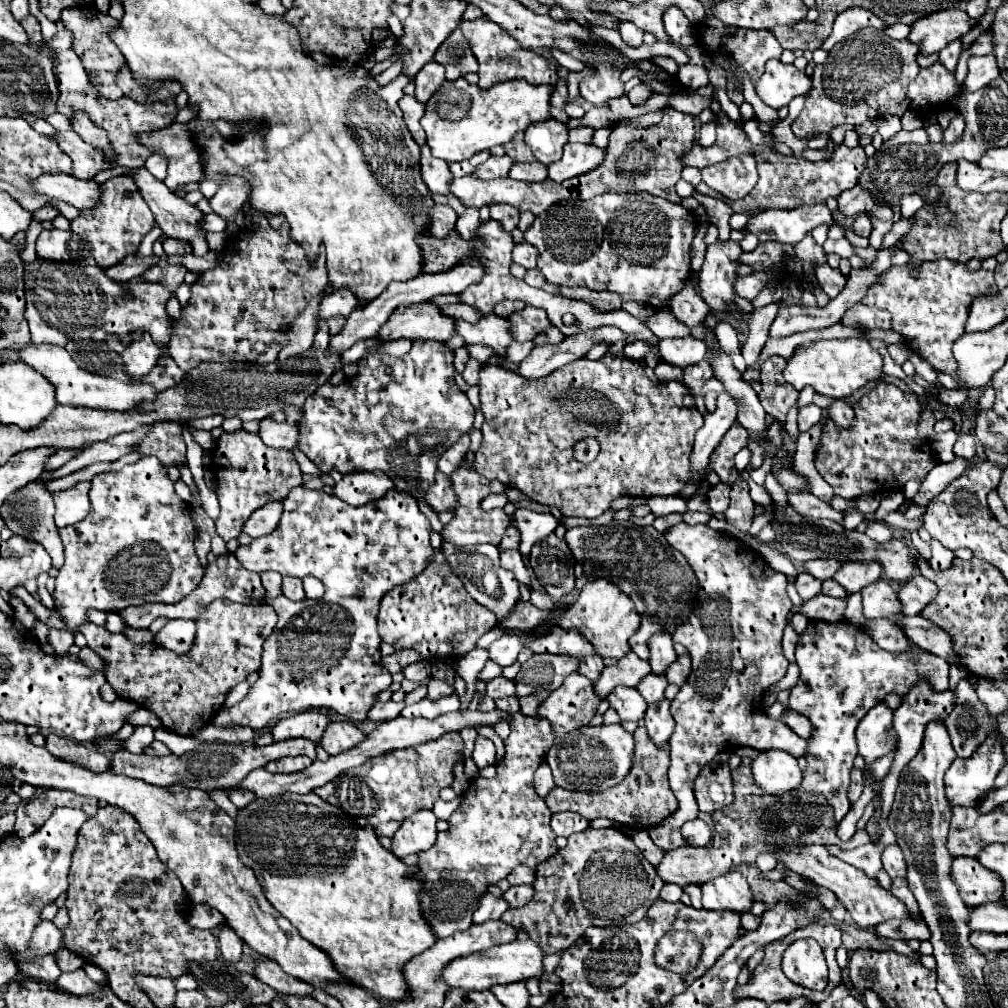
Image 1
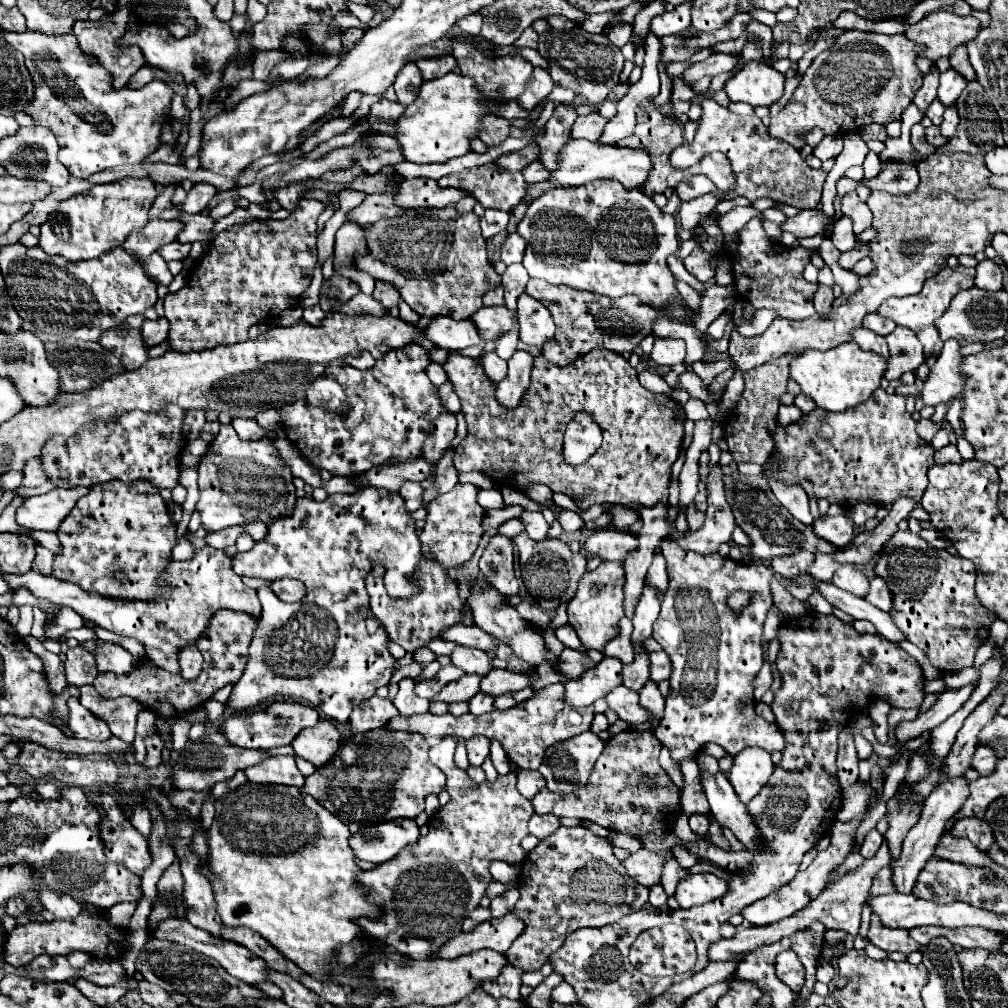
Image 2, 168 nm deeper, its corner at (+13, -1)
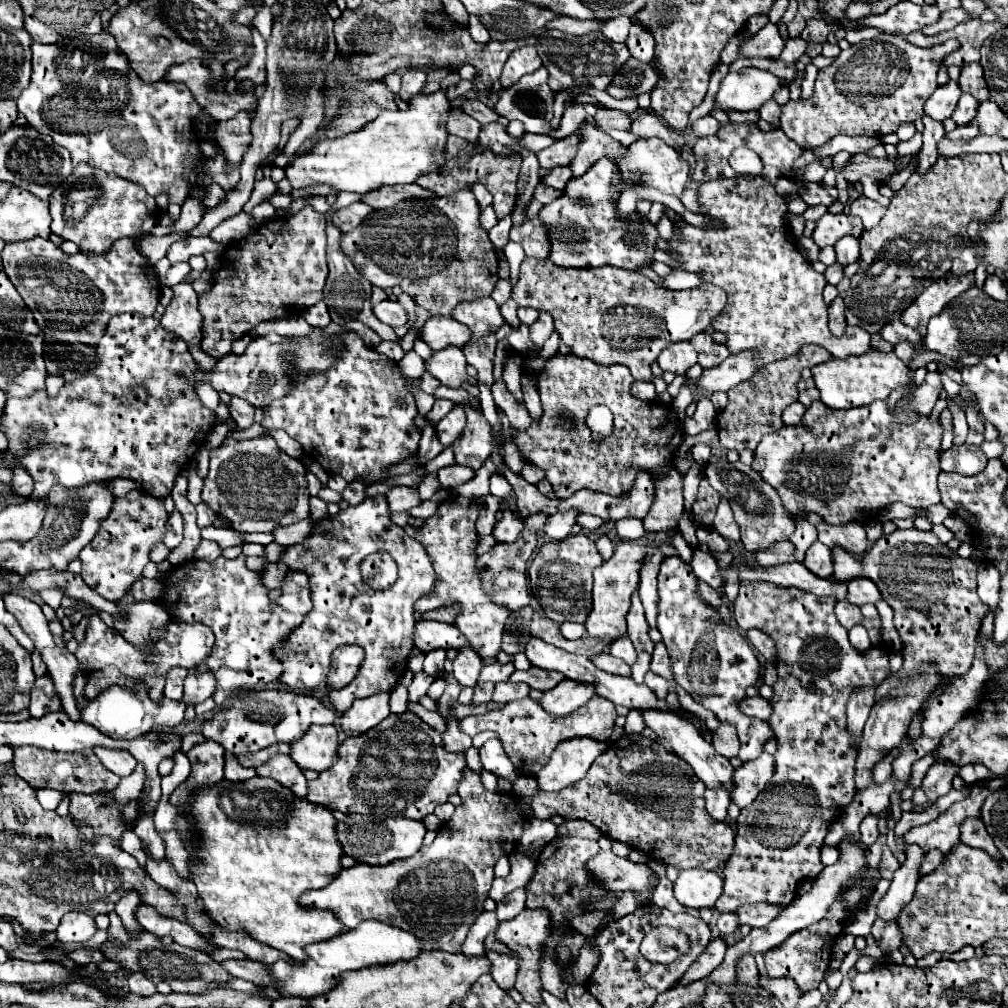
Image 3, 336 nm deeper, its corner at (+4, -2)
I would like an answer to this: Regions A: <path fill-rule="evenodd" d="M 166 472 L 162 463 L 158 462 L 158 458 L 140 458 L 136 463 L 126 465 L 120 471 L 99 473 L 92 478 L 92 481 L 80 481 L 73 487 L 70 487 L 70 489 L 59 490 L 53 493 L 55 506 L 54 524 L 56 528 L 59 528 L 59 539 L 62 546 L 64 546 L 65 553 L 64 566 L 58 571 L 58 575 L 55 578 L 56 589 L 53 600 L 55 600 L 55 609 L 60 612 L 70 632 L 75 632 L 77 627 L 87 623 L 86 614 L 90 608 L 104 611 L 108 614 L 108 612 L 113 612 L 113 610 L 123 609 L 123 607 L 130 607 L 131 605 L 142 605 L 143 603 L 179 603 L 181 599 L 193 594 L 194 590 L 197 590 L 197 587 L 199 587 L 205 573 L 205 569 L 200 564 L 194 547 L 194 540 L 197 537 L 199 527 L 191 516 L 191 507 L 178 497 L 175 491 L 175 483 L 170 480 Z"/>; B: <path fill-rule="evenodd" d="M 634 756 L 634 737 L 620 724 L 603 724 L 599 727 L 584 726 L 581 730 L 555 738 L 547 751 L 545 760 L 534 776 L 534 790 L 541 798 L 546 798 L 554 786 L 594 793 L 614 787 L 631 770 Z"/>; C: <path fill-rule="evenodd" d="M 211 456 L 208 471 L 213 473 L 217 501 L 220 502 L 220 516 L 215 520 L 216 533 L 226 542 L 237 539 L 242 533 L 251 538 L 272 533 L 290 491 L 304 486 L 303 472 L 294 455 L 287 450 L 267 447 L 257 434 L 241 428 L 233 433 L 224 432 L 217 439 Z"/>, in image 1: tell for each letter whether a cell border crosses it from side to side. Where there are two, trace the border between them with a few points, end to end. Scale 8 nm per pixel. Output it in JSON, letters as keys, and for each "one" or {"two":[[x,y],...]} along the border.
{"A":{"two":[[91,481],[88,492],[90,506],[85,516],[72,525],[59,528]]},"B":{"two":[[544,760],[549,766],[555,785]]},"C":{"two":[[282,502],[273,501],[257,508],[241,525],[242,532]]}}

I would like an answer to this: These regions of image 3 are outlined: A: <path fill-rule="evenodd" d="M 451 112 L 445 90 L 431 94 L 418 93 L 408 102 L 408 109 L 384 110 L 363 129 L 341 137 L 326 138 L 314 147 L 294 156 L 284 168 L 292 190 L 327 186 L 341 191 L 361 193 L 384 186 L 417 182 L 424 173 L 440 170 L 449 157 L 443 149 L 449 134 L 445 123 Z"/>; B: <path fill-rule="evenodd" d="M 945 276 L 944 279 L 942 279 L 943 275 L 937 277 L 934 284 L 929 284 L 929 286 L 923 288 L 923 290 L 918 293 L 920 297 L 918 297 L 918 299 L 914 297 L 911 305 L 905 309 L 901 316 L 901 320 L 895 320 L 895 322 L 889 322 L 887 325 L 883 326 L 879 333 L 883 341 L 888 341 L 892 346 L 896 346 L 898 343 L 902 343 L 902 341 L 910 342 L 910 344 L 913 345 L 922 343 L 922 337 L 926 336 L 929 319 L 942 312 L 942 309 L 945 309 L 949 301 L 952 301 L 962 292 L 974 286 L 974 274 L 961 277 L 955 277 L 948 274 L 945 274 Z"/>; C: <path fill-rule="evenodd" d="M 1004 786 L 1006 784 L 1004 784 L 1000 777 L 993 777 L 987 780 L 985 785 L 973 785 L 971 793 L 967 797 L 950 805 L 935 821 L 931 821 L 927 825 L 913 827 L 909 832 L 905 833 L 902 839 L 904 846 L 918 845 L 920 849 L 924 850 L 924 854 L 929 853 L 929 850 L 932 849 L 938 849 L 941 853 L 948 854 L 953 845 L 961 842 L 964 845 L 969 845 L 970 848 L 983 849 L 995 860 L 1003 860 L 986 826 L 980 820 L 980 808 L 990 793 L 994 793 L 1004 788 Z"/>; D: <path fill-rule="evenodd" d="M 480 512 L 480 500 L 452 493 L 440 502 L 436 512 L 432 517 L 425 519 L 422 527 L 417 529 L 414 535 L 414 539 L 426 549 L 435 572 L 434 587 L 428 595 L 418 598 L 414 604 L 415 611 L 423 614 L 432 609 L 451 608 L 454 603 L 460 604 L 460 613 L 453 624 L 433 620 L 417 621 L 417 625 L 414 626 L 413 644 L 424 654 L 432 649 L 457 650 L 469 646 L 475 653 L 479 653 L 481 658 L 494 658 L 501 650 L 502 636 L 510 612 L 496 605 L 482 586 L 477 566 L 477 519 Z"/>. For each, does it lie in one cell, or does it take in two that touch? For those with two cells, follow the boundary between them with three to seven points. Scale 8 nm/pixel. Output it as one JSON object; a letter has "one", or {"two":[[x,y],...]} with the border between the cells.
{"A":"one","B":{"two":[[900,320],[911,327],[922,336]]},"C":{"two":[[979,818],[967,817],[959,825],[961,841]]},"D":{"two":[[453,623],[461,634],[469,645]]}}

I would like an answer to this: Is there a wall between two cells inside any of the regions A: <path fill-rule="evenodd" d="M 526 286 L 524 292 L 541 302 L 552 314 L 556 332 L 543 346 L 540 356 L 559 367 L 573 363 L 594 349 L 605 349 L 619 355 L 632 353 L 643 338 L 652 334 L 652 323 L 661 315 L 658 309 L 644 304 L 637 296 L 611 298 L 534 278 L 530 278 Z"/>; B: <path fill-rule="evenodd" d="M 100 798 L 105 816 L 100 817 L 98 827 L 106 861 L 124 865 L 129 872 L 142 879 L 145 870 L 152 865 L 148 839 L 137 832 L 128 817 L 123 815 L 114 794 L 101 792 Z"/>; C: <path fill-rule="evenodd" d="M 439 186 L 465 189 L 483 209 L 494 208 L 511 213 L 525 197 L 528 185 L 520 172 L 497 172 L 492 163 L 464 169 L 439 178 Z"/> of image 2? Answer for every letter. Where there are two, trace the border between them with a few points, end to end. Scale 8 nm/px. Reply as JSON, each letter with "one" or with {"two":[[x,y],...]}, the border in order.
{"A":"one","B":"one","C":"one"}

